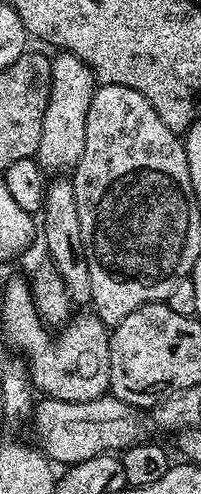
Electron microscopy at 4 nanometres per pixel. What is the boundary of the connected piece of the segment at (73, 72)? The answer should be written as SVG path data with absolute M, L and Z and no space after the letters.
M58 53L50 64L50 96L48 109L44 111L44 129L40 133L37 160L46 173L70 173L80 161L84 153L84 137L88 129L88 109L92 105L92 97L96 90L96 80L86 63L82 63L75 55Z

